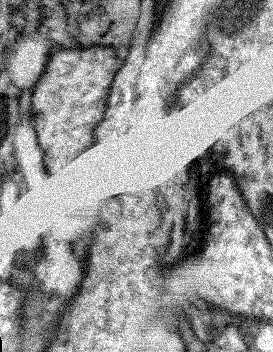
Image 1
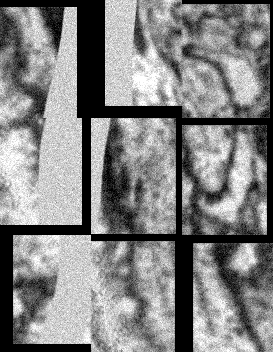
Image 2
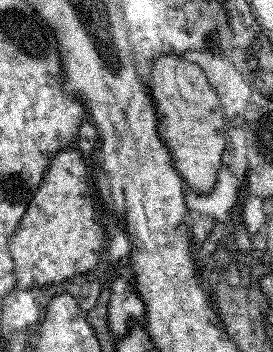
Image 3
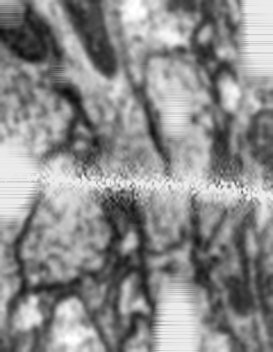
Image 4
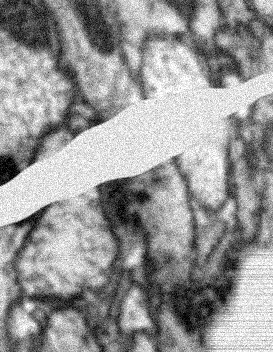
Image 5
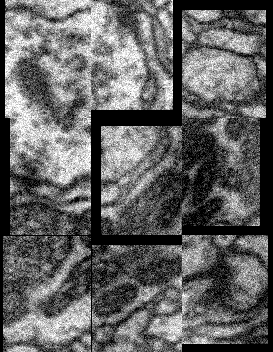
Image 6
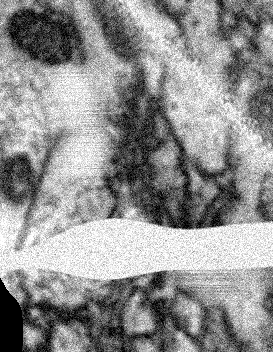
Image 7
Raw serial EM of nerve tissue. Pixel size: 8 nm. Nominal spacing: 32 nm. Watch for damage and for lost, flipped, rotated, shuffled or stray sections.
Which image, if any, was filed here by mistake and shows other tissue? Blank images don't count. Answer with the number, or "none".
6

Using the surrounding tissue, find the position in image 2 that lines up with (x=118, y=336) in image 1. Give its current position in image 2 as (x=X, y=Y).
(x=170, y=312)

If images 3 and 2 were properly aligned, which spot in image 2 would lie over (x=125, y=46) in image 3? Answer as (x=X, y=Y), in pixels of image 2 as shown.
(x=147, y=25)

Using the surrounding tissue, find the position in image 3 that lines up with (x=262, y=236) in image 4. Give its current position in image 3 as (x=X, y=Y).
(x=254, y=236)

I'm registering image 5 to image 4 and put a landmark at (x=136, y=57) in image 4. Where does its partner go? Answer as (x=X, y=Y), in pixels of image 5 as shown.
(x=134, y=38)

